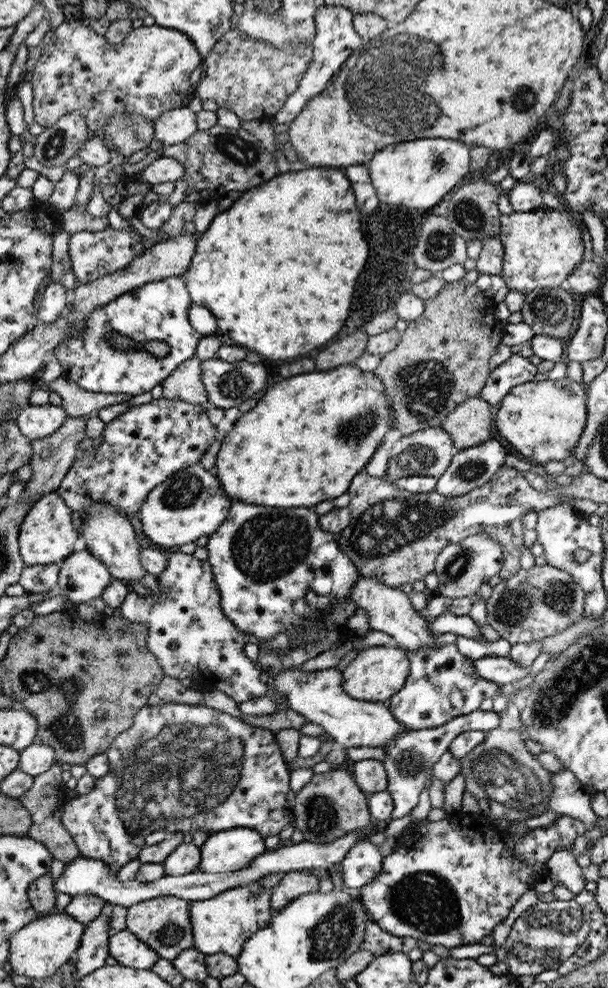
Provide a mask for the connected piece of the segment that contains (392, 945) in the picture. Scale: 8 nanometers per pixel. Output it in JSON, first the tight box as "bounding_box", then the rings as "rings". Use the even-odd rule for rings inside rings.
{"bounding_box":[359,916,418,956],"rings":[[[368,916],[366,939],[363,940],[359,950],[369,950],[374,956],[393,952],[407,954],[410,950],[418,948],[418,940],[410,937],[392,936],[389,932],[382,930],[371,916]]]}

